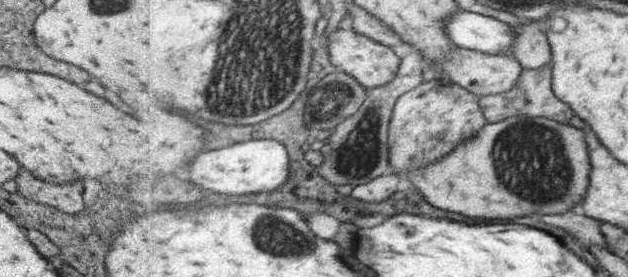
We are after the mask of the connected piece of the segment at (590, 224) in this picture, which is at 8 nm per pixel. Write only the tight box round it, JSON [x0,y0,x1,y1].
[543,211,608,248]

